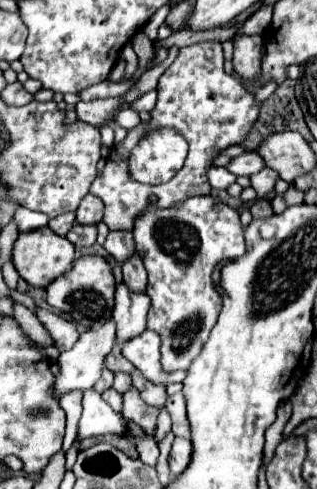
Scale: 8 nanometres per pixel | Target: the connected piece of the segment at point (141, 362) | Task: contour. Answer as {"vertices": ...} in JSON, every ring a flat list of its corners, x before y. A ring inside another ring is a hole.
{"vertices":[[145,331,139,335,139,339,131,339,127,347,123,347,125,359,129,359,143,375,147,381,155,385,167,387,169,383,183,381,187,375,184,371,175,371,175,373,165,373,159,361,159,335,155,331]]}

